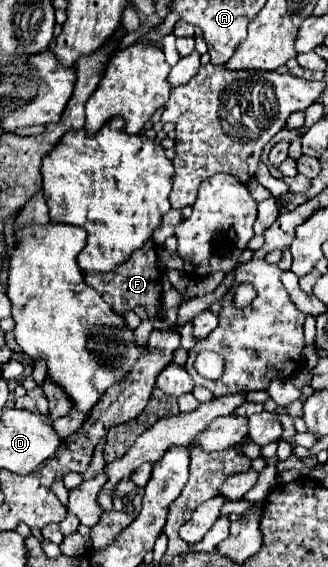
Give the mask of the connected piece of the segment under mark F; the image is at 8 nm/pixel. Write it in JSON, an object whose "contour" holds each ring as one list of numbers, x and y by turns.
{"contour":[[152,241,144,245,144,249,138,249,120,269,114,269,112,273,100,273,100,275,84,275,84,281,94,287,104,301,120,315,126,311,132,311,136,305,142,305,150,317,156,317,156,307,160,307,160,295,162,295,162,275,160,275,160,261,158,261,158,251]]}

